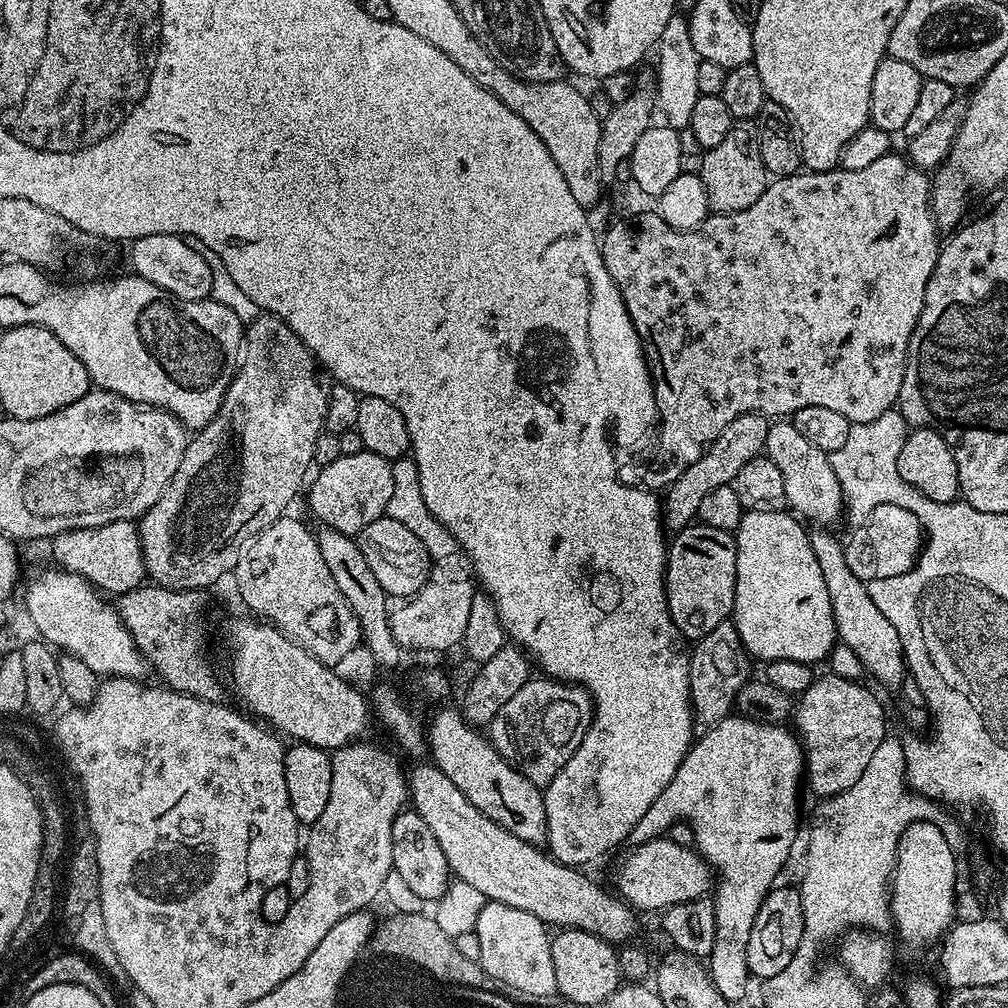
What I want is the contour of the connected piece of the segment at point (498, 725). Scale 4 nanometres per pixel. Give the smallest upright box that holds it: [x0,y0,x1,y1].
[490,678,594,786]

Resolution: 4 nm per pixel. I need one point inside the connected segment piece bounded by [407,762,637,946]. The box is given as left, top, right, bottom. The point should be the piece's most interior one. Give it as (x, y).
(478, 851)

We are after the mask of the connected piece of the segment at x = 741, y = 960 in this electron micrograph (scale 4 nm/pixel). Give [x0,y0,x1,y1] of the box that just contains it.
[630,714,806,1002]

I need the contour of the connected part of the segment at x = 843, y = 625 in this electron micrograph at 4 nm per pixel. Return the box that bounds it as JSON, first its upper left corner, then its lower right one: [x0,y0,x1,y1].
[809,530,909,688]

